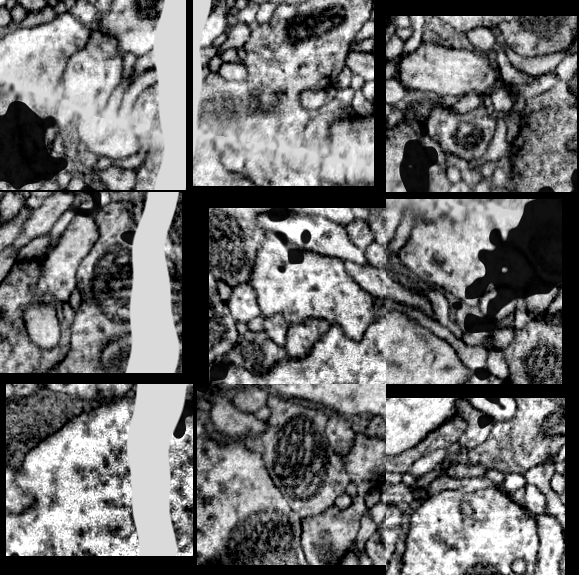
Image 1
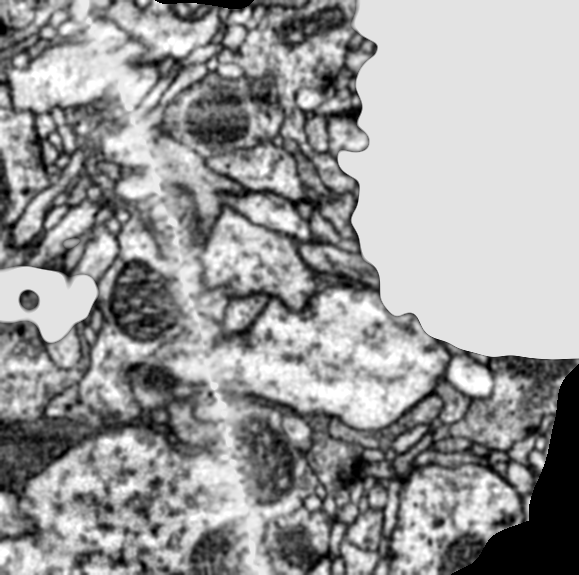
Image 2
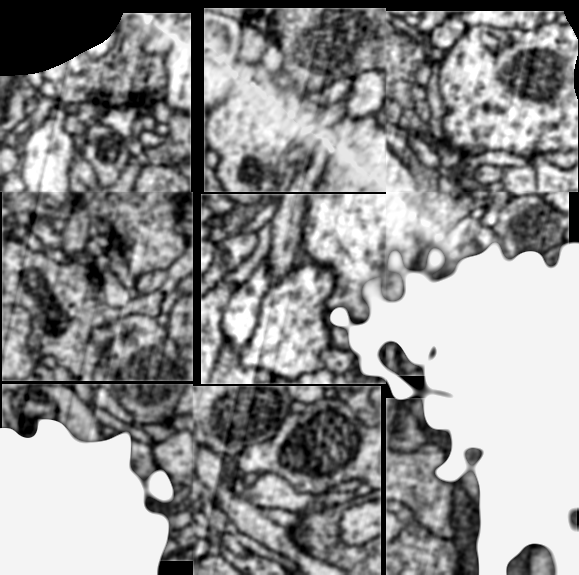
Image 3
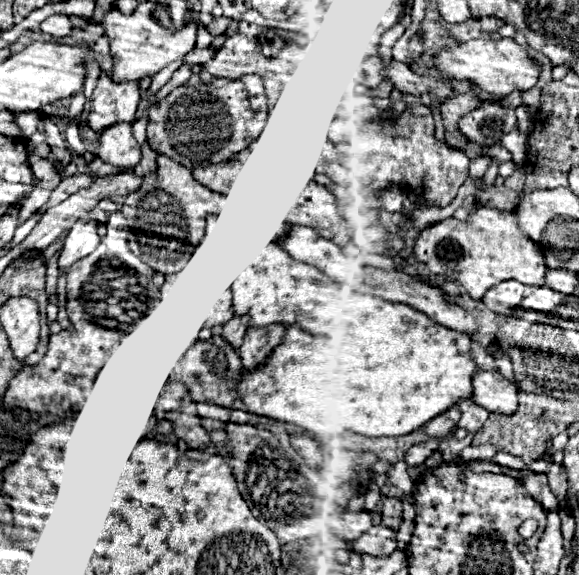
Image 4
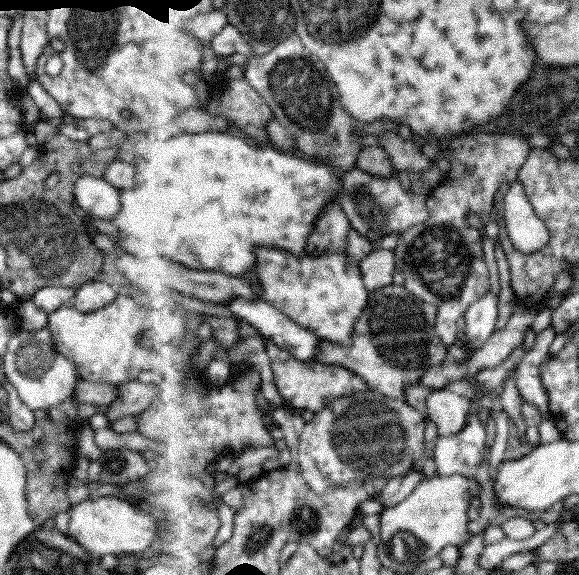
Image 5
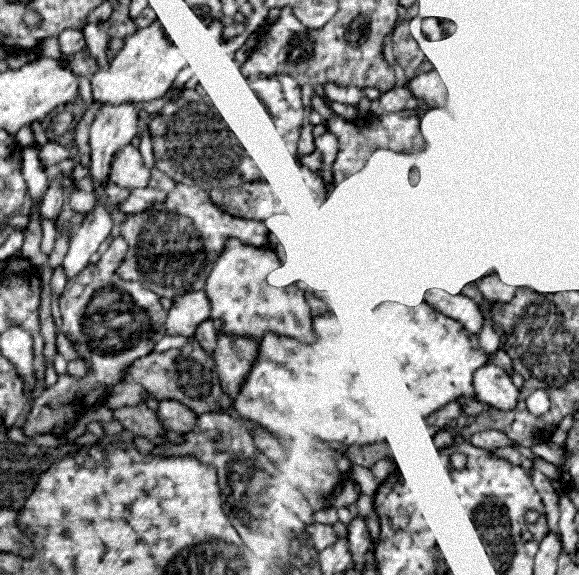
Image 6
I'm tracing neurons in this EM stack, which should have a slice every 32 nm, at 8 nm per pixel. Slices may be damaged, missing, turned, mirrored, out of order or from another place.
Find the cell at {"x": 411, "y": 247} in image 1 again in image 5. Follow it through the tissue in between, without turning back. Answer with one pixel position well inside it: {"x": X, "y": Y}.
{"x": 110, "y": 344}

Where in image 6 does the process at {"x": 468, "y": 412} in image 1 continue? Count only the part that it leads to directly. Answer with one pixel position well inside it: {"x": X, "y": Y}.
{"x": 473, "y": 408}

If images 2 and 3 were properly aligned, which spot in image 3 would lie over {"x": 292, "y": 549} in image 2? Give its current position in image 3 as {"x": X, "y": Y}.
{"x": 536, "y": 232}

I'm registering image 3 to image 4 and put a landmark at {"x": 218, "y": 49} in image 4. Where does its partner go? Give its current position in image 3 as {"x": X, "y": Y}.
{"x": 70, "y": 374}

